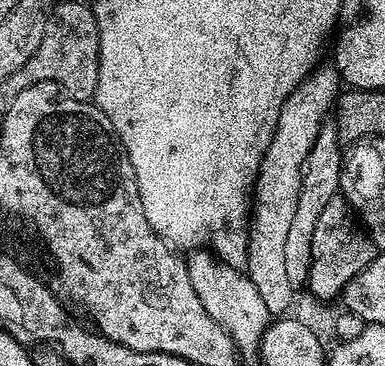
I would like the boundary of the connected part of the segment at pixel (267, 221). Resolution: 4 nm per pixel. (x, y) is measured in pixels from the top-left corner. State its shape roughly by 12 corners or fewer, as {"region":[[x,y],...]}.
{"region":[[319,62],[281,105],[252,194],[246,272],[271,316],[312,143],[342,80]]}

